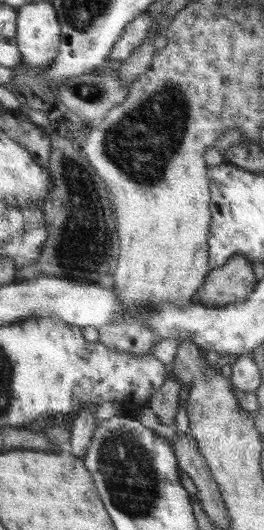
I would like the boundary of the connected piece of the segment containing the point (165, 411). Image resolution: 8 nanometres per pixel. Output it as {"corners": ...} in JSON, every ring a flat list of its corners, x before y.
{"corners":[[173,370,167,372,163,385,152,395,151,409,162,424,175,425,179,407,179,391,181,384,173,378]]}

